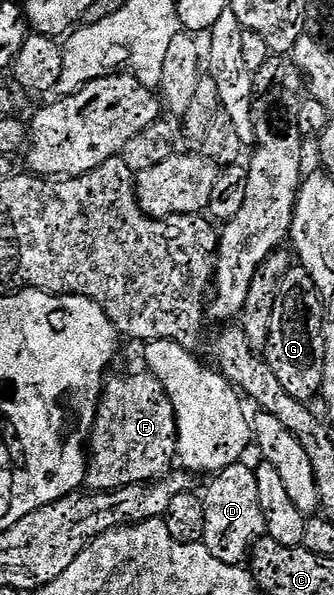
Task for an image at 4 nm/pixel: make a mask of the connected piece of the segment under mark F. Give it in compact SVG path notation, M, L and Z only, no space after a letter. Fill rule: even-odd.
M147 371L114 377L108 383L105 382L99 401L100 411L106 415L106 427L109 430L106 437L108 459L111 467L118 472L118 479L125 483L146 483L161 476L168 461L172 461L175 456L176 418L159 380Z

